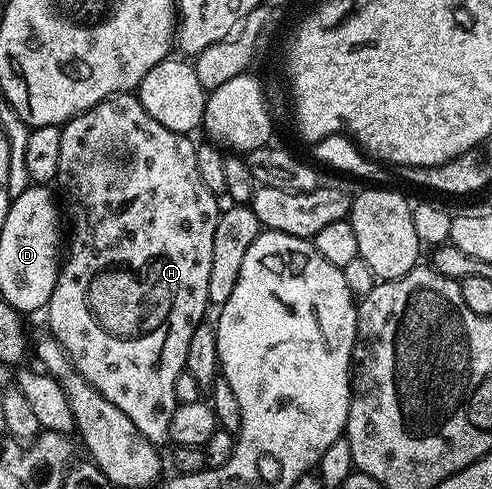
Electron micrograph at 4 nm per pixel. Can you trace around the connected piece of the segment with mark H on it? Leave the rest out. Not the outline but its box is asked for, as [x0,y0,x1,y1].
[45,92,216,444]

